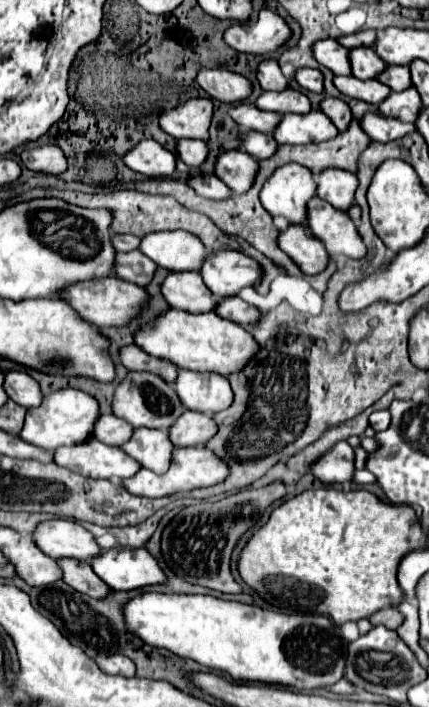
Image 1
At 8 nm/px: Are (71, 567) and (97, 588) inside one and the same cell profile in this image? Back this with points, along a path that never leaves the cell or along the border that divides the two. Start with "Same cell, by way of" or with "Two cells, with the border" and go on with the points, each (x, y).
Same cell, by way of (93, 582)

